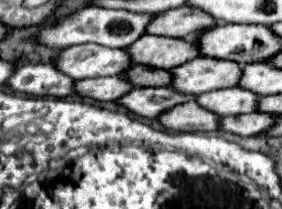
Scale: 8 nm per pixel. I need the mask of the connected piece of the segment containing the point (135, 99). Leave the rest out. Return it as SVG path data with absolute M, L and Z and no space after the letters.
M132 88L122 100L116 102L140 118L156 118L164 110L188 100L196 100L196 98L182 96L170 88Z

